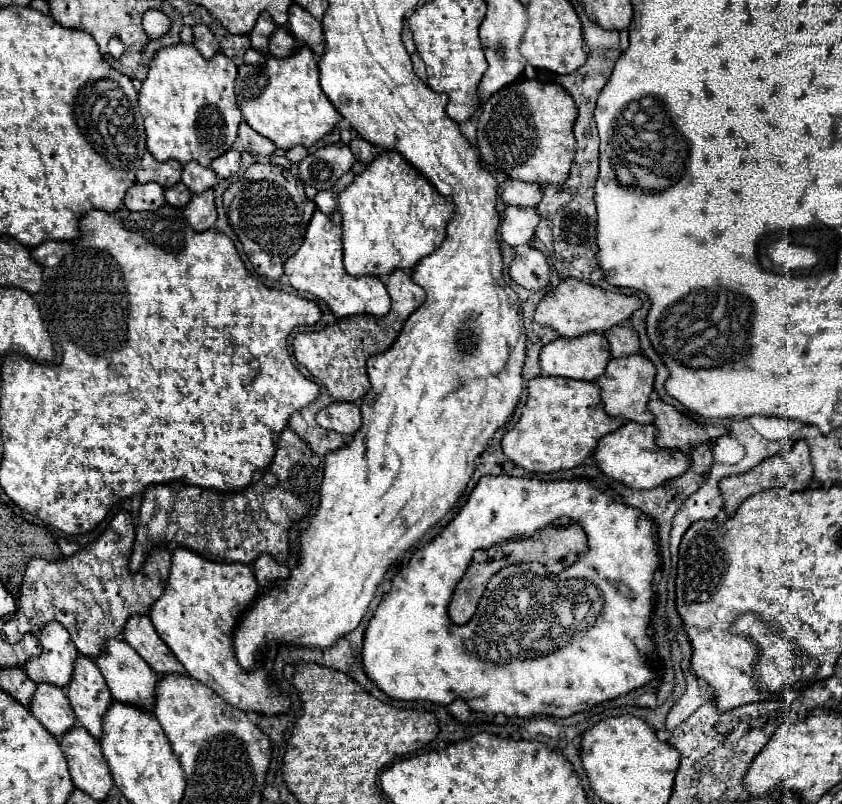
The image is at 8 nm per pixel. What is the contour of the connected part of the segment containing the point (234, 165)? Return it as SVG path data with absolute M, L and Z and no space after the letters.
M236 148L228 150L226 154L222 154L222 156L218 156L216 160L212 160L210 168L212 168L220 178L230 178L230 176L234 176L234 174L238 172L238 168L240 168L240 152L238 152Z

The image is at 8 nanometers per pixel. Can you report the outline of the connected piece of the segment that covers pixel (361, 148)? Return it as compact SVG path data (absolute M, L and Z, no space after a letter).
M356 136L352 142L350 142L350 150L352 150L352 154L356 156L356 160L360 160L360 162L370 162L370 160L374 160L374 156L378 154L378 148L372 144L372 142L368 142L368 140L364 140L362 136Z

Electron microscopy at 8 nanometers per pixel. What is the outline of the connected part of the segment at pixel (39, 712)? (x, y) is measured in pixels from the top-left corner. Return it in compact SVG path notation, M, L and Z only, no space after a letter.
M38 684L30 702L30 712L52 736L62 736L76 724L74 710L66 698L64 688L54 684Z

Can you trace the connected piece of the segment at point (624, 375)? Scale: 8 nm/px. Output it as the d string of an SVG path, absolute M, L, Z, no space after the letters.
M642 354L610 358L604 374L594 380L600 386L600 398L602 398L606 414L614 418L622 418L622 420L634 420L638 424L652 424L654 416L646 408L646 402L654 386L654 374L656 374L654 364Z

